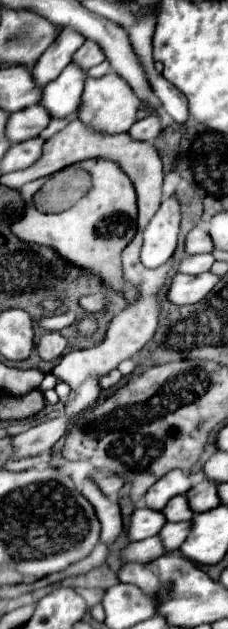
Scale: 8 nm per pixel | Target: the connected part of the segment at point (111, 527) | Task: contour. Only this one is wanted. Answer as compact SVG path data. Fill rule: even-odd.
M88 482L84 486L82 492L88 502L94 506L98 520L102 524L102 532L100 532L100 540L104 544L110 544L118 538L118 534L122 532L122 516L120 516L120 506L114 500L108 500L104 494L98 492L98 488L94 486L94 482Z

